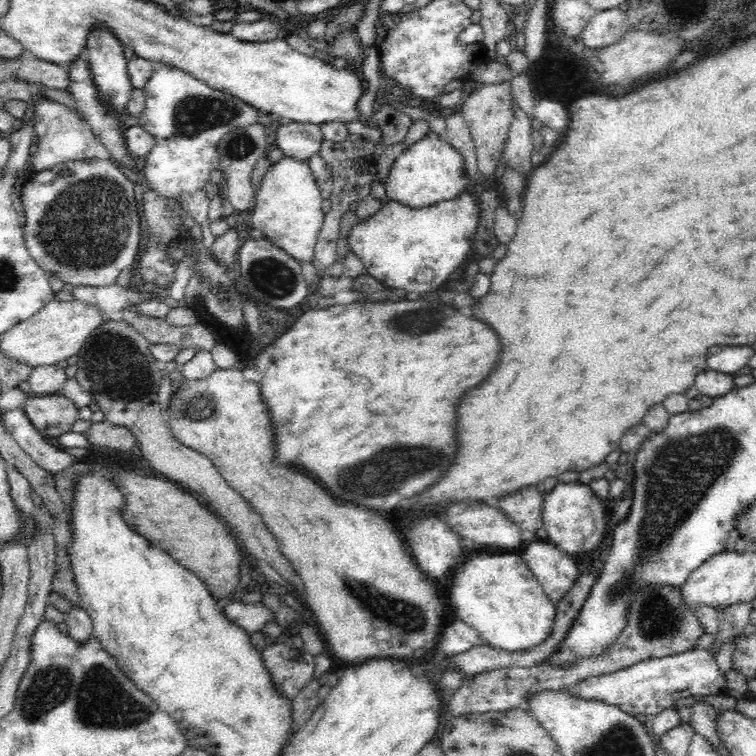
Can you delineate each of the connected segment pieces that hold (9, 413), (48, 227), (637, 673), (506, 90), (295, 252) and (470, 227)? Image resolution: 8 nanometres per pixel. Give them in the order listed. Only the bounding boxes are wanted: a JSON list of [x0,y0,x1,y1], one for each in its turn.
[[1,407,85,475],[21,158,140,286],[567,648,728,719],[461,81,513,182],[252,157,325,262],[348,191,480,296]]

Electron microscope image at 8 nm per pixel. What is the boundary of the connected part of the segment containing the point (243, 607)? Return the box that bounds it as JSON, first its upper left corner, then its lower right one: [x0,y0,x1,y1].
[224,602,275,632]

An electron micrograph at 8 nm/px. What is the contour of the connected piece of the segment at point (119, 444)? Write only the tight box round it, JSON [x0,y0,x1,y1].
[83,421,136,452]

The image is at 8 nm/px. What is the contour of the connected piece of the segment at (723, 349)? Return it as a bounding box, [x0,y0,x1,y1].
[708,346,754,375]

